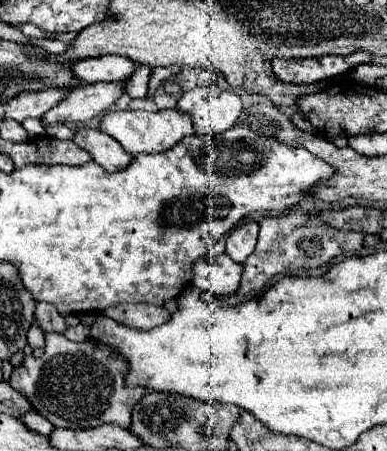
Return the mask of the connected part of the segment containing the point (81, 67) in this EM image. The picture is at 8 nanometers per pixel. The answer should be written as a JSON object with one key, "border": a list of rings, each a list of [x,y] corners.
{"border":[[[100,56],[72,62],[72,72],[82,84],[126,82],[136,72],[136,68],[138,68],[136,62],[120,56]]]}

